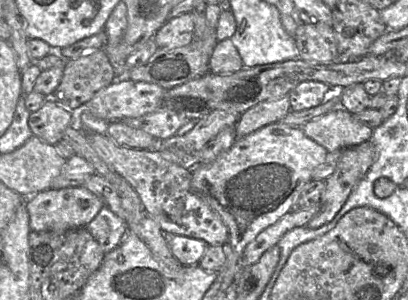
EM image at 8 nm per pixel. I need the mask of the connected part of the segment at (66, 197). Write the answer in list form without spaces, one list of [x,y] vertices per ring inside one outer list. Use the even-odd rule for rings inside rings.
[[[83,186],[45,190],[26,198],[25,205],[33,232],[64,232],[86,227],[105,206],[96,195]]]

